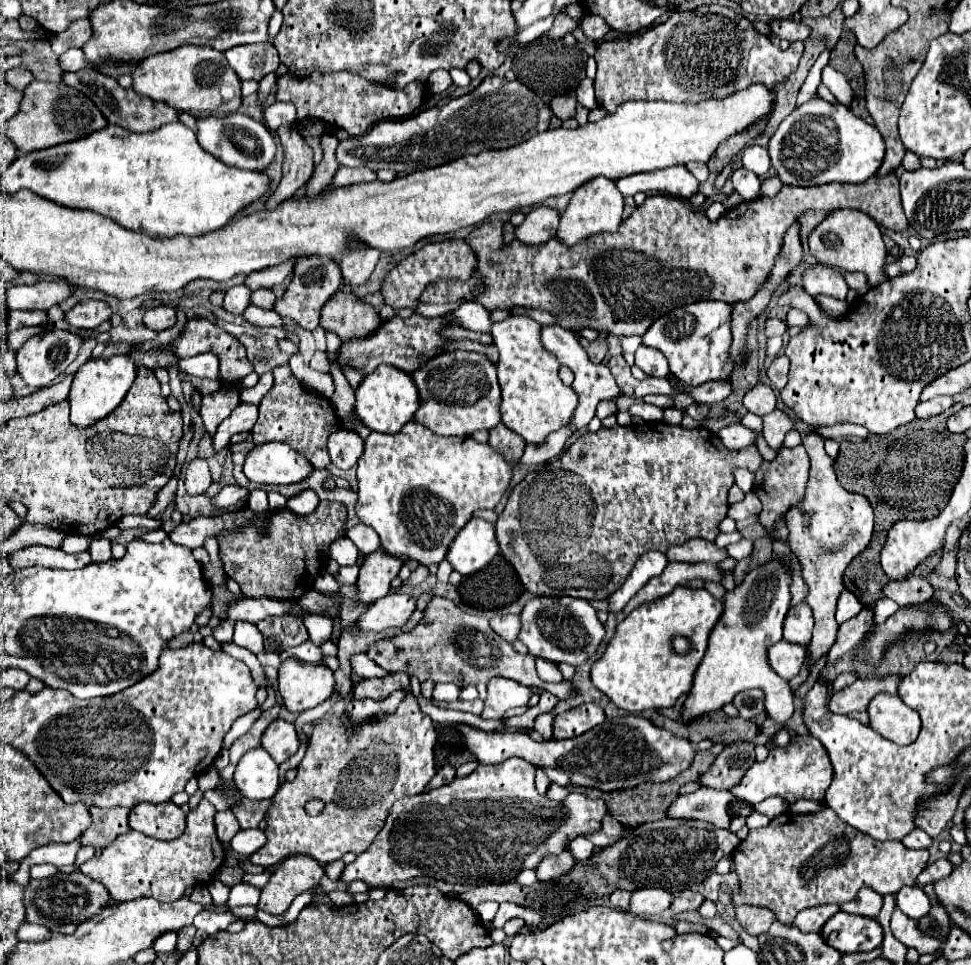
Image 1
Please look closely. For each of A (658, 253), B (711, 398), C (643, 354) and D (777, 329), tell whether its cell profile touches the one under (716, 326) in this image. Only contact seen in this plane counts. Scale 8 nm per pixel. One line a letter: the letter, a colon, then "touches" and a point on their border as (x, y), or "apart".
A: touches (685, 305)
B: touches (697, 384)
C: touches (661, 353)
D: apart

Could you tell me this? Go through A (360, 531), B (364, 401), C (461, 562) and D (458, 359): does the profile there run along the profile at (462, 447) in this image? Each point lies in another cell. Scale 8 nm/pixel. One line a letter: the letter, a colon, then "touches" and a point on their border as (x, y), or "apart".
A: touches (375, 533)
B: touches (392, 433)
C: touches (456, 535)
D: touches (439, 434)

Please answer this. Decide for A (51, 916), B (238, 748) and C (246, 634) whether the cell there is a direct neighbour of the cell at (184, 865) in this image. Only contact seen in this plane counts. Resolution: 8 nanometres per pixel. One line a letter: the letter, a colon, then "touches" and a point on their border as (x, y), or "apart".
A: touches (97, 880)
B: apart
C: apart

